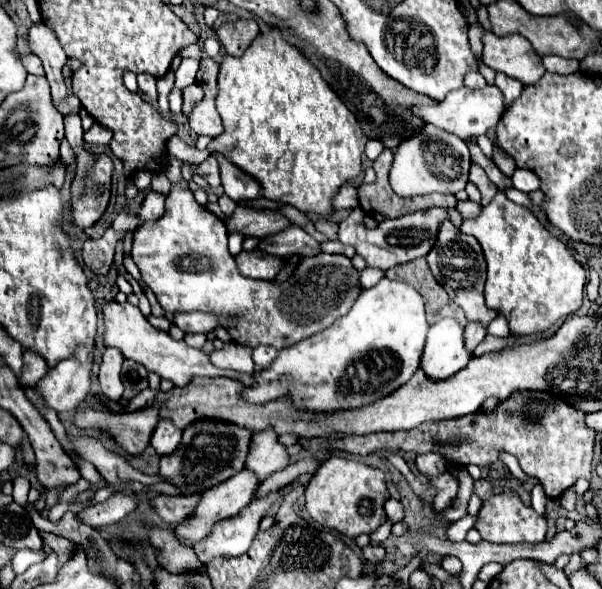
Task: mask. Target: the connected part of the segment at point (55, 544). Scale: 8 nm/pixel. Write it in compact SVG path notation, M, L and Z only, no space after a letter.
M40 533L40 535L42 535L42 541L44 541L52 551L56 551L56 555L58 555L58 559L60 559L60 565L64 565L64 563L72 557L72 553L68 553L70 547L72 547L68 539L58 537L58 535L52 535L52 533Z

